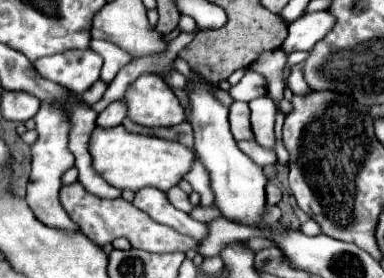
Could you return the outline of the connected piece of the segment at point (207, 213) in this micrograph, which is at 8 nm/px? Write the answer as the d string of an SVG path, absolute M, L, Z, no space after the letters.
M209 205L209 207L197 207L193 213L191 213L191 217L193 219L197 219L197 221L201 221L201 223L207 223L207 221L211 221L211 219L215 219L215 217L221 217L221 213L217 213L217 209L213 209L213 205Z

